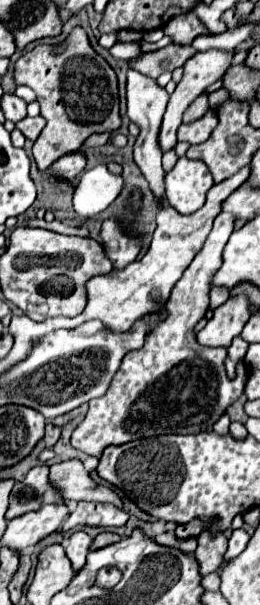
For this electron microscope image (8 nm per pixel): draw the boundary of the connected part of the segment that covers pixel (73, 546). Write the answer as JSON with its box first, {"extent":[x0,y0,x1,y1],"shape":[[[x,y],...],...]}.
{"extent":[65,530,91,570],"shape":[[[77,530],[73,532],[67,542],[65,542],[65,552],[67,552],[67,558],[71,560],[73,568],[75,570],[81,570],[85,566],[85,556],[89,552],[89,546],[91,546],[91,536],[83,530]]]}

